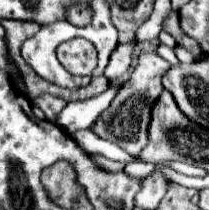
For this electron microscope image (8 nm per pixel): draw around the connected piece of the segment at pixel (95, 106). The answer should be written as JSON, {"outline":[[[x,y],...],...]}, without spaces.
{"outline":[[[113,83],[107,91],[103,91],[101,95],[97,95],[93,99],[67,103],[67,107],[57,117],[57,125],[63,131],[67,131],[67,133],[73,133],[77,129],[91,127],[95,123],[99,111],[103,111],[113,101],[113,97],[117,95],[117,91],[119,91],[119,85]]]}

